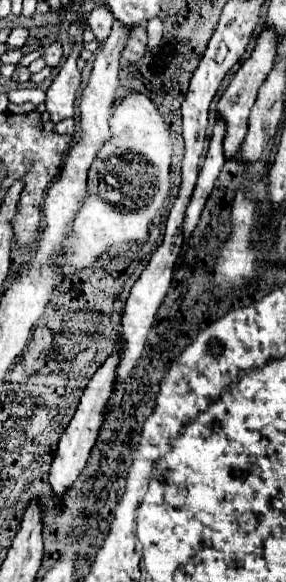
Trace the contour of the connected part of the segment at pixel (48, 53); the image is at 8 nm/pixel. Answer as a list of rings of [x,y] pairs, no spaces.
[[[51,42],[51,44],[47,44],[47,46],[39,46],[37,50],[29,52],[27,56],[23,56],[19,64],[29,66],[29,64],[31,64],[33,60],[37,60],[37,58],[43,58],[47,66],[57,68],[57,66],[61,64],[61,58],[63,58],[63,46],[61,46],[59,42]]]

